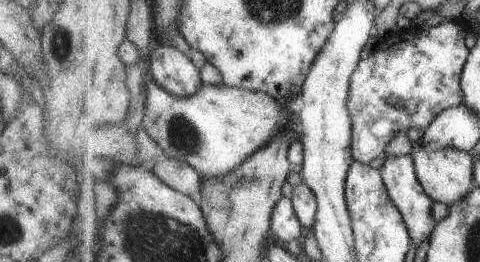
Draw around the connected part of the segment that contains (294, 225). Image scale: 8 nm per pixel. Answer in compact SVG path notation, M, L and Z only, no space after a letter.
M284 197L276 207L273 225L273 237L279 237L286 242L303 240L307 228L298 216L294 199Z

